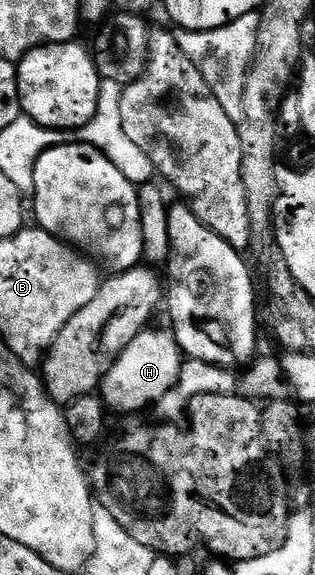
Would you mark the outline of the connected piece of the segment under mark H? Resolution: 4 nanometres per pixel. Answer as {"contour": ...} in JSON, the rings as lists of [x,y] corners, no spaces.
{"contour":[[[146,329],[123,349],[123,353],[111,365],[99,388],[99,394],[104,399],[110,412],[118,411],[121,415],[129,415],[132,411],[141,411],[145,406],[155,405],[177,384],[181,372],[183,352],[176,339],[168,330],[153,331]]]}

